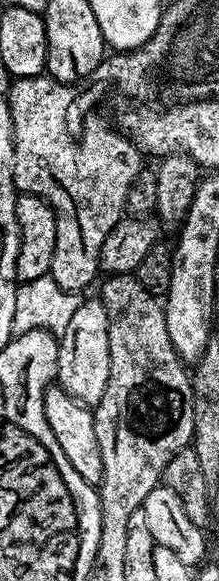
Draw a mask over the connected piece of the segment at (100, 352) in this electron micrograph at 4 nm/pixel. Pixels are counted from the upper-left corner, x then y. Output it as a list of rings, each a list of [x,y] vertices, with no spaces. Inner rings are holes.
[[[98,297],[81,300],[65,331],[58,337],[58,343],[56,381],[59,388],[94,409],[102,399],[110,375],[109,319],[105,305]]]

